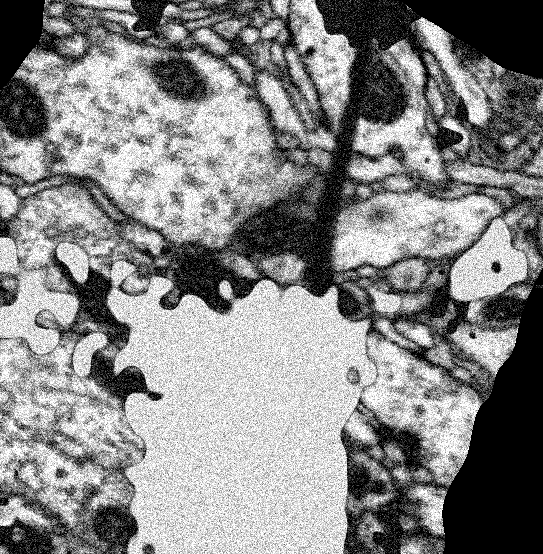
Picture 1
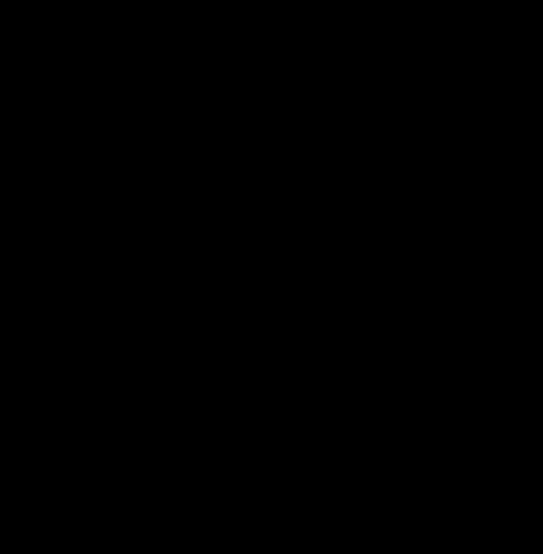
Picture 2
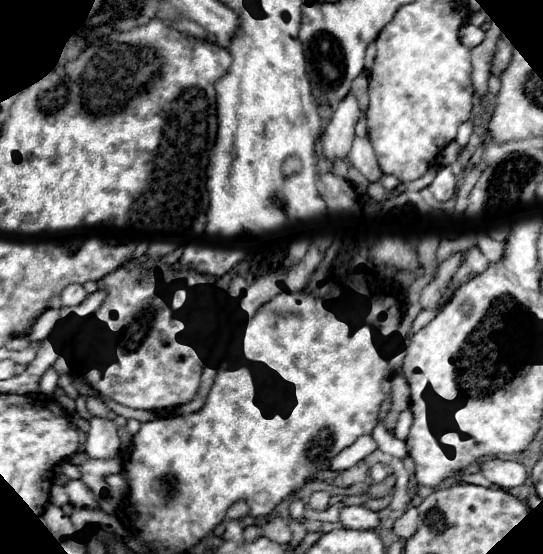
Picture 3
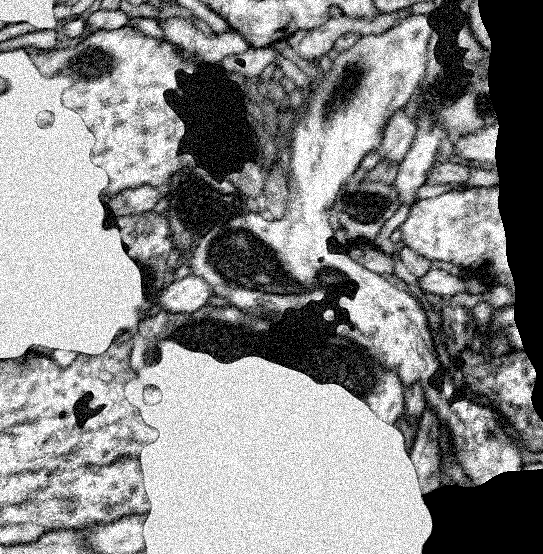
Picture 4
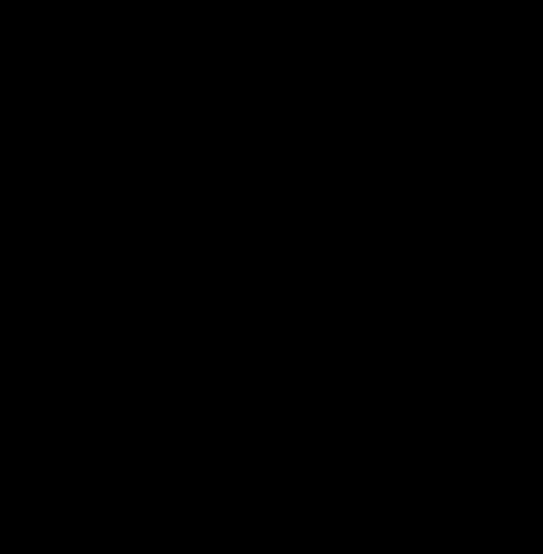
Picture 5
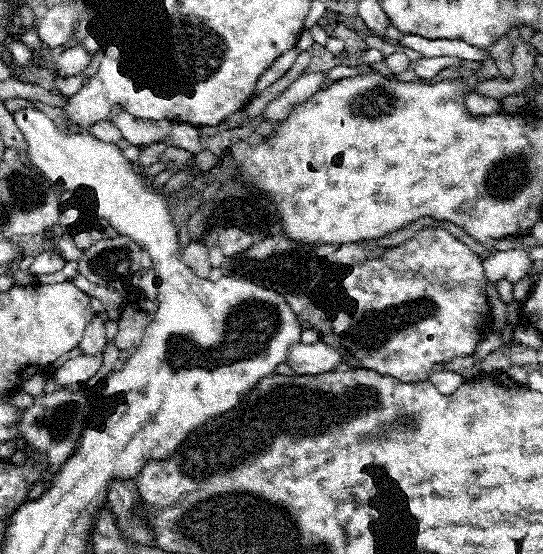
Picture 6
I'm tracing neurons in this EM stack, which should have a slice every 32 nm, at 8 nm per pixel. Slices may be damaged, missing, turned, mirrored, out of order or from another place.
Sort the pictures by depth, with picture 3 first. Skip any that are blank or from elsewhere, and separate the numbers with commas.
3, 6, 1, 4

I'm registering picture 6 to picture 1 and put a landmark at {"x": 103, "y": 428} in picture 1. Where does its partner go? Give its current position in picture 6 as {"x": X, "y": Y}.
{"x": 343, "y": 461}

